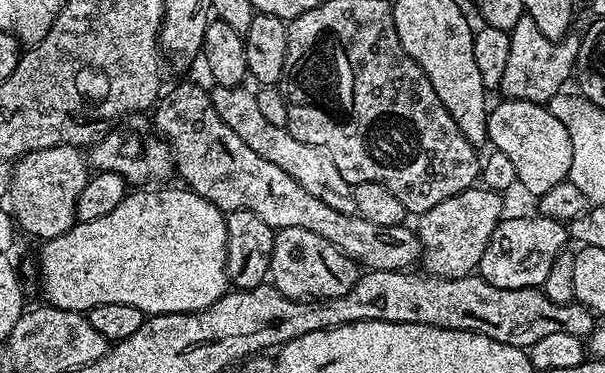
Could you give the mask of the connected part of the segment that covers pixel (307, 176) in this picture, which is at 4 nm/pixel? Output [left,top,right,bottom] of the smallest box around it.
[211,84,356,214]

